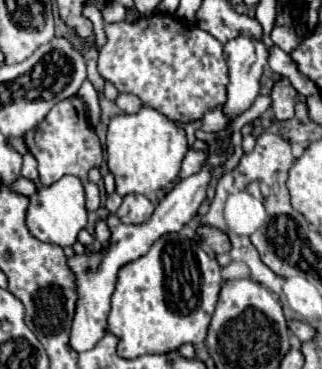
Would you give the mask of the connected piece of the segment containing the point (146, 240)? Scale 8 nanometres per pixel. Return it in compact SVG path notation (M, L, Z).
M230 136L224 140L210 140L206 142L206 162L200 168L200 172L180 180L156 206L154 214L142 222L142 224L124 224L120 222L120 218L116 214L112 214L108 218L108 228L112 232L110 238L110 248L108 250L100 250L100 252L92 252L88 256L74 256L68 260L68 266L72 268L74 276L76 276L76 284L78 284L78 304L76 304L76 316L72 322L72 332L70 332L70 346L76 352L84 352L88 348L94 348L94 344L104 336L106 332L106 318L110 312L110 296L114 292L114 284L116 284L116 274L118 268L122 268L124 264L144 256L144 252L148 252L148 248L162 236L168 232L178 232L182 230L198 212L200 204L206 200L206 188L212 180L212 172L214 168L218 168L220 164L224 164L226 160L226 152L230 146Z

